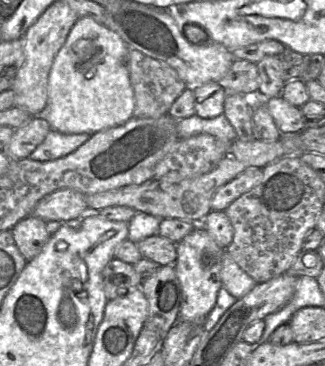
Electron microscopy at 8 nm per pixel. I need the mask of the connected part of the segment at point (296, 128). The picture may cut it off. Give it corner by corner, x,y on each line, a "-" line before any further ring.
281,95
269,98
266,105
282,135
297,134
306,128
301,108
292,105

